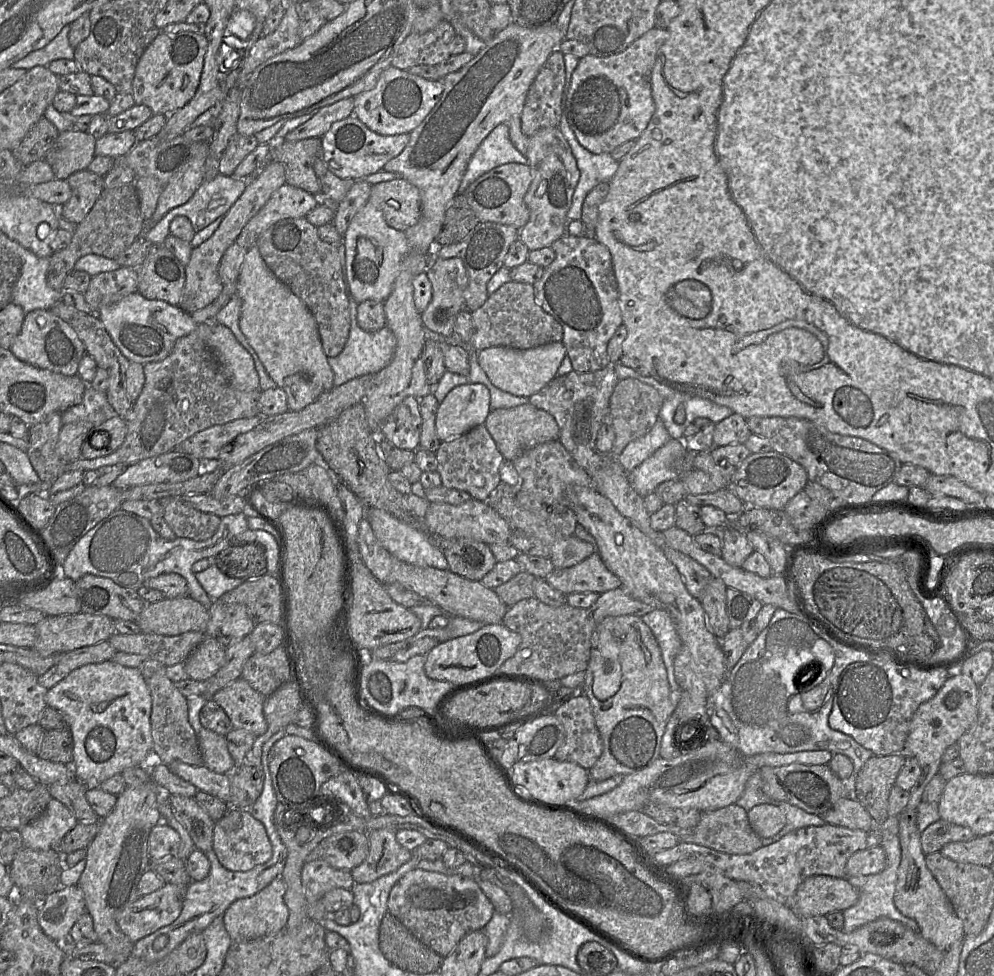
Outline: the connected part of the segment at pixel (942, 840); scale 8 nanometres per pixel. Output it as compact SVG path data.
M940 819L921 832L921 847L927 855L939 852L947 843L969 841L975 837L975 833L970 828Z

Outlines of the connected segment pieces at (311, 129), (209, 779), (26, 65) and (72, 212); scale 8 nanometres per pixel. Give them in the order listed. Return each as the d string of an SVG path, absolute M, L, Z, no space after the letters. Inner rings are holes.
M354 97L344 98L331 105L316 110L313 116L285 137L286 141L299 141L309 138L321 138L334 122L353 114Z
M174 761L168 766L173 773L195 785L198 790L225 802L229 801L231 795L229 774L214 772L205 765L193 766L181 761Z
M65 25L59 34L45 47L30 52L25 57L14 62L11 67L29 70L35 66L47 67L50 62L57 59L73 59L74 48L69 43L69 31L70 25Z
M85 169L73 173L66 181L72 194L61 206L61 216L74 224L79 224L104 190L104 177Z

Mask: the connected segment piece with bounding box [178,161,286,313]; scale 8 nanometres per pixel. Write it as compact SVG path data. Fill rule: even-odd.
M270 161L260 174L245 187L244 192L225 215L213 235L201 245L193 248L188 265L185 267L185 284L179 307L188 313L201 310L213 302L221 293L223 283L218 274L218 267L225 251L236 241L245 225L265 205L271 195L286 184L283 163Z

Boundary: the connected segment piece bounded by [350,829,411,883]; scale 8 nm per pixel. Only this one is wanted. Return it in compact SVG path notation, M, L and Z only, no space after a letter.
M391 829L373 830L368 835L369 853L366 859L350 872L355 883L371 883L381 876L396 871L411 858L411 851L400 845L395 836L396 831Z

